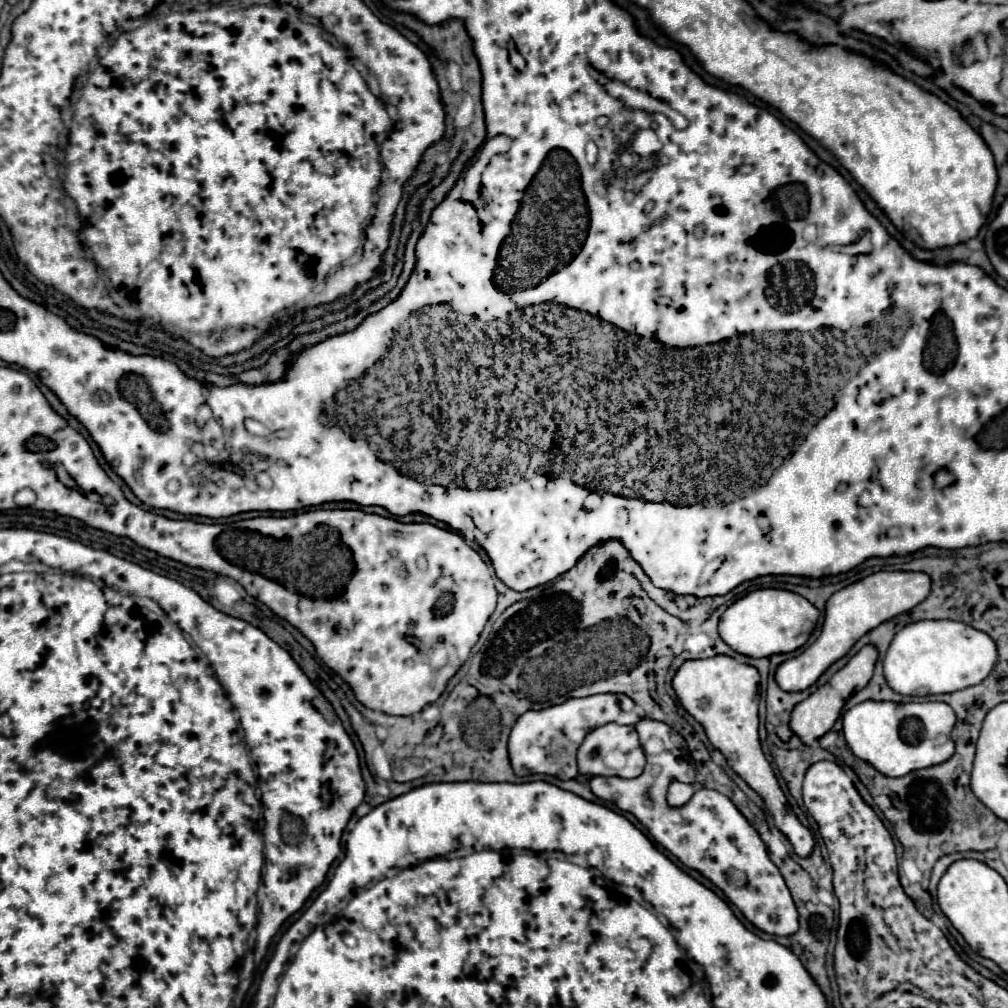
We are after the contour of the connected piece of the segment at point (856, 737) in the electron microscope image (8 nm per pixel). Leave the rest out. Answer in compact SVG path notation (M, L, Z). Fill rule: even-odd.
M864 701L848 709L842 721L844 737L852 753L888 777L902 777L916 769L940 765L954 753L950 731L956 723L956 713L946 703Z

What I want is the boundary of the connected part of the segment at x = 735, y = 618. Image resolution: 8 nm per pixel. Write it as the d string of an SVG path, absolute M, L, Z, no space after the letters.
M756 589L724 611L720 617L718 633L722 641L736 653L748 657L770 657L800 649L816 627L818 617L820 611L798 593L786 589Z

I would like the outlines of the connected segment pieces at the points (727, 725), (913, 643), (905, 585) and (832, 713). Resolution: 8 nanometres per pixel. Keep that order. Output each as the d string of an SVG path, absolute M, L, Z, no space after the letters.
M718 655L708 659L686 661L676 671L672 687L678 695L680 705L704 727L706 737L716 749L722 751L728 765L764 799L768 813L772 815L776 827L788 837L796 855L810 857L814 851L814 839L796 815L786 815L786 797L760 747L759 683L760 673L756 667L740 663L726 655Z
M918 621L902 627L892 639L884 657L884 677L902 695L954 693L982 683L998 663L994 641L960 621Z
M878 571L872 573L840 591L836 591L826 603L824 627L820 637L804 649L798 657L784 661L776 669L776 683L784 691L804 691L816 683L816 679L840 657L844 657L850 647L864 637L868 631L878 627L892 617L910 611L918 603L922 603L932 589L932 581L926 573L908 573L908 571Z
M866 645L862 647L838 673L834 673L830 677L830 681L826 685L822 685L820 689L816 689L808 699L804 699L802 703L798 703L792 711L792 719L790 719L790 729L806 743L806 745L812 745L814 741L818 741L826 731L832 729L832 725L836 723L836 719L840 717L840 711L846 703L846 699L866 687L866 683L872 679L872 673L874 673L874 665L876 665L876 659L878 659L878 649L874 645Z

